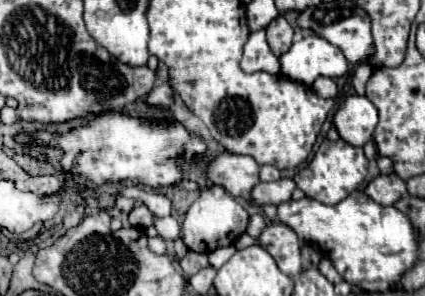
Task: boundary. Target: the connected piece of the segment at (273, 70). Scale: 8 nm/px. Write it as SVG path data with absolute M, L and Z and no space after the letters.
M265 28L249 34L243 48L241 70L245 70L245 72L265 70L269 74L281 74L279 58L269 48L267 38L265 38Z

